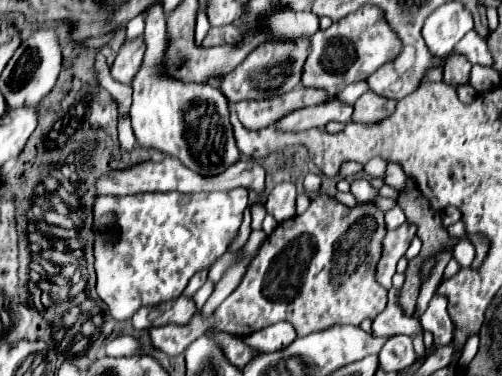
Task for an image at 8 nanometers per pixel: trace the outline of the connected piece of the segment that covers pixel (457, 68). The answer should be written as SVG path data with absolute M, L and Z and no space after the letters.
M455 56L445 66L443 82L451 84L451 86L463 86L469 82L469 72L471 72L471 64L467 62L467 58Z

